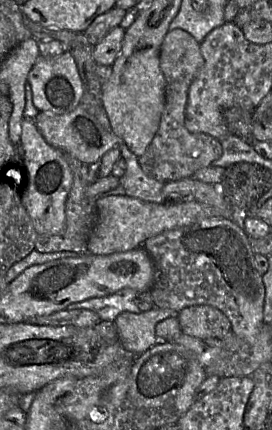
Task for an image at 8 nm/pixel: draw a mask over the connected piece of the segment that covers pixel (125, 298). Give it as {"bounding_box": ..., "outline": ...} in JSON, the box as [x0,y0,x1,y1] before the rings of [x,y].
{"bounding_box":[66,288,141,321],"outline":[[[132,288],[121,289],[105,297],[90,298],[66,307],[69,310],[87,309],[98,314],[100,319],[114,321],[123,312],[141,313],[135,304],[139,292]]]}

